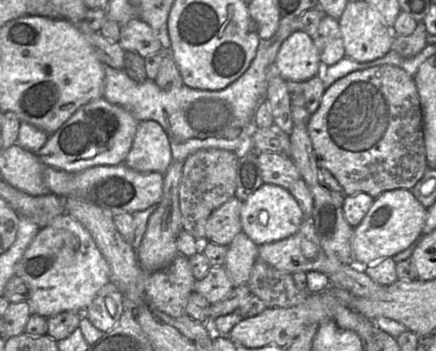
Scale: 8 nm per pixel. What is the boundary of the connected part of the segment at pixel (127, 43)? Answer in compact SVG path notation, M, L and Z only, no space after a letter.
M139 18L121 26L118 43L125 51L135 51L143 58L162 52L161 43L153 30Z

